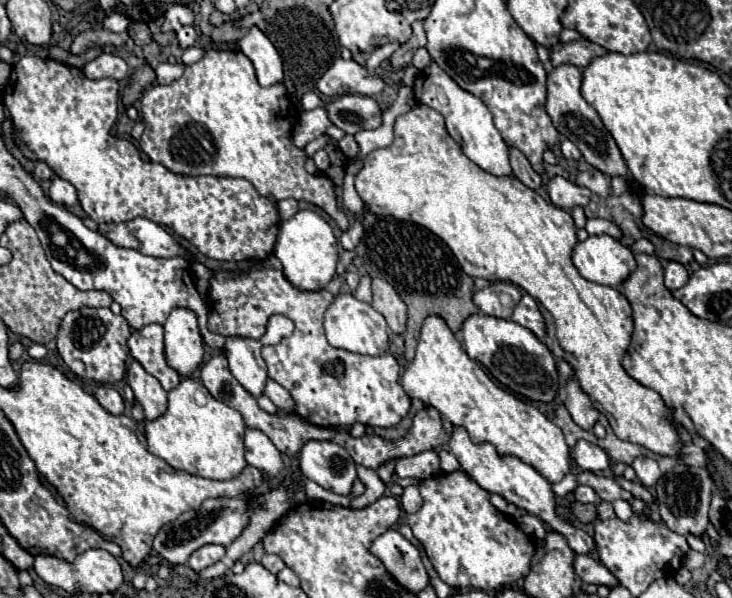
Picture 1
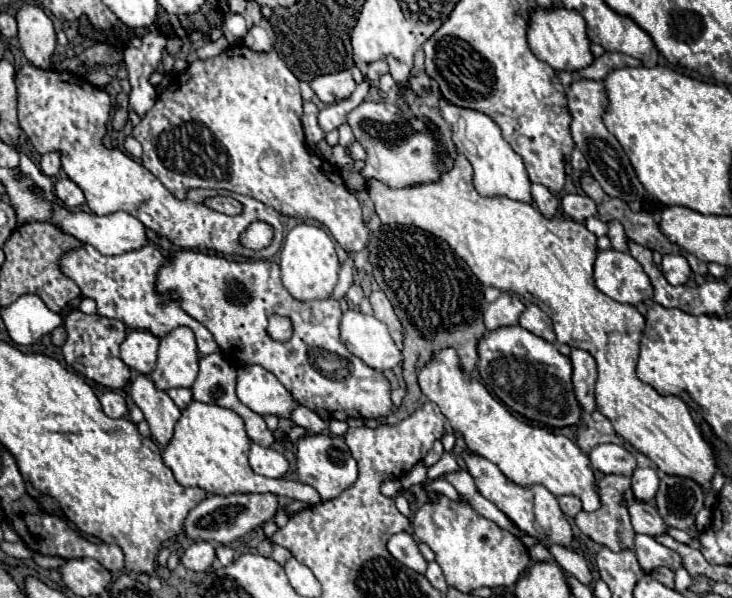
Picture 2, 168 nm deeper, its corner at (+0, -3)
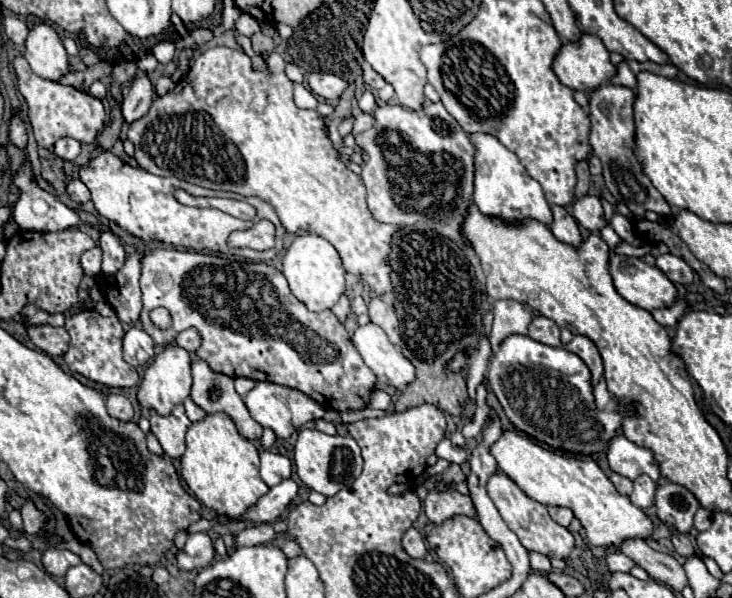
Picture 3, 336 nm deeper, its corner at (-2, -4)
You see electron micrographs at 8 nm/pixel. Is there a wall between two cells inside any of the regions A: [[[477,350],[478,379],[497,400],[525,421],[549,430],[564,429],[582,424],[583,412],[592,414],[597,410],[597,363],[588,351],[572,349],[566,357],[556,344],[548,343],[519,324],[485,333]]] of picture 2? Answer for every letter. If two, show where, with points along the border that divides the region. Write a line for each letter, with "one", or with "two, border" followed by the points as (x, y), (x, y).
A: two, border (570, 356), (569, 359), (572, 366), (571, 382), (576, 399), (583, 411)

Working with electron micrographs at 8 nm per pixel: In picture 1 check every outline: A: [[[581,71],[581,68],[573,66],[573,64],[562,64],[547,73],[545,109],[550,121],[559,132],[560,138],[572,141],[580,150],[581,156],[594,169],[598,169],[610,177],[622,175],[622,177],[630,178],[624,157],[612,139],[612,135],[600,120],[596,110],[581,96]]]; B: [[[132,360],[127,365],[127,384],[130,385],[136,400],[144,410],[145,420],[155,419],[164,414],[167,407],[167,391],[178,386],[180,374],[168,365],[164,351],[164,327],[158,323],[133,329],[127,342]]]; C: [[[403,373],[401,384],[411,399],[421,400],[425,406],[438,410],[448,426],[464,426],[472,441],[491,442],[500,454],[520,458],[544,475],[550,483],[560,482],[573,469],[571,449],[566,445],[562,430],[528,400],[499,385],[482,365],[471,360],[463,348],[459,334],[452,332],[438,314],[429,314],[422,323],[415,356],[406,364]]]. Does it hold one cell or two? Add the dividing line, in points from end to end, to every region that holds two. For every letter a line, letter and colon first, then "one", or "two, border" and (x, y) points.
A: one
B: two, border (132, 359), (134, 358), (167, 390)
C: one

